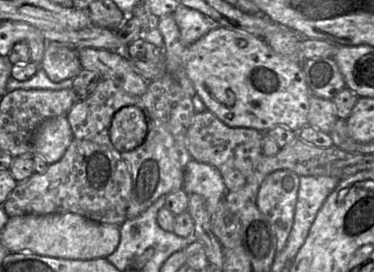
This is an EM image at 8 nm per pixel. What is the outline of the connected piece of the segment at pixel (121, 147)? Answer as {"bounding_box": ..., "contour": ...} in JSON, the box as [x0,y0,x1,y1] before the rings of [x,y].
{"bounding_box":[109,106,147,152],"contour":[[[126,106],[114,114],[109,138],[118,151],[129,152],[144,143],[147,132],[147,122],[142,110],[135,106]]]}

